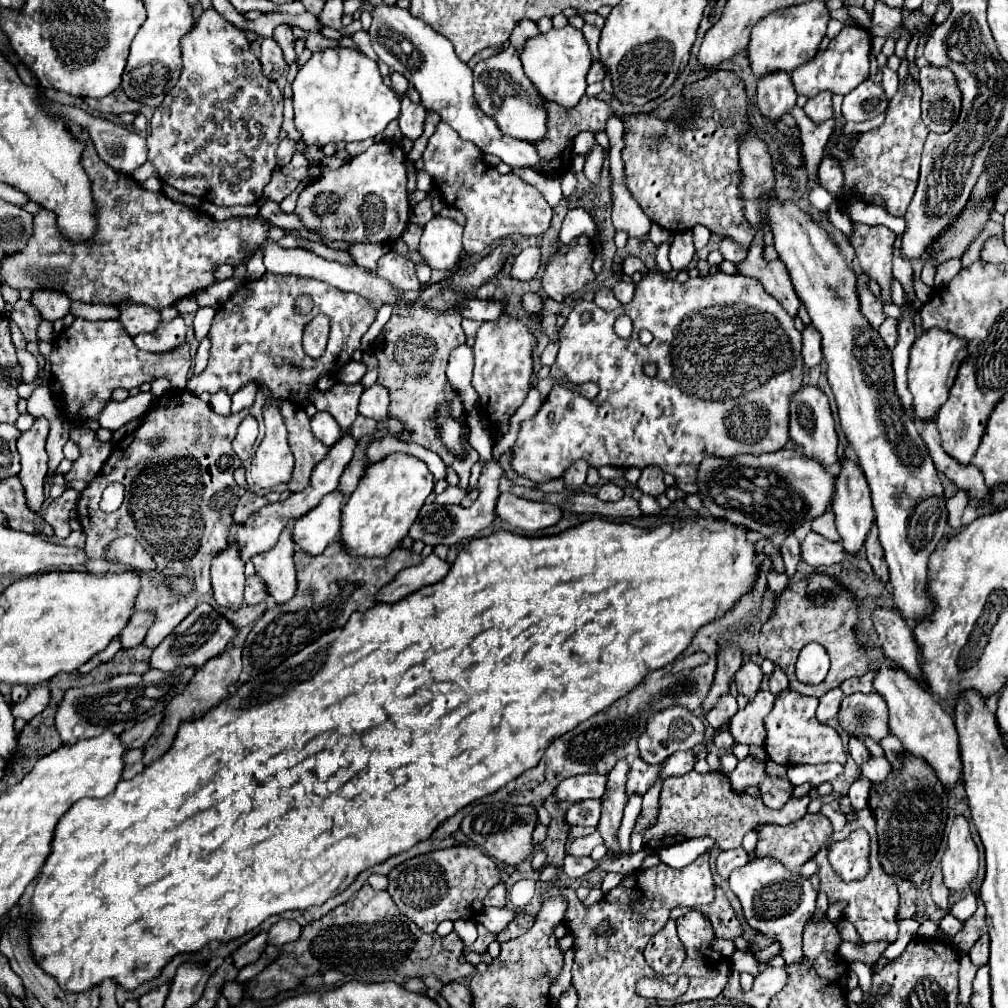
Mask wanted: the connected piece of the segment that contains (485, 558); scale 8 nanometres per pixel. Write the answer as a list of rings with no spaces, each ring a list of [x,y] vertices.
[[[592,519],[586,521],[574,529],[568,529],[560,535],[552,535],[552,537],[522,537],[516,533],[508,533],[508,531],[498,531],[492,533],[488,537],[480,537],[480,539],[472,539],[470,545],[466,549],[462,549],[454,561],[454,565],[450,567],[448,575],[428,587],[422,587],[420,591],[408,595],[406,599],[388,605],[388,603],[378,603],[372,609],[368,609],[366,613],[356,611],[348,623],[344,627],[338,627],[336,631],[330,631],[328,635],[322,635],[316,643],[310,643],[308,647],[304,647],[304,651],[292,655],[290,659],[286,659],[280,667],[276,667],[270,673],[252,677],[250,681],[242,683],[230,697],[222,699],[222,703],[218,703],[216,707],[210,707],[208,713],[202,713],[198,719],[192,721],[184,721],[178,729],[178,735],[172,743],[172,747],[156,761],[152,761],[150,765],[144,767],[144,771],[140,775],[136,775],[130,781],[120,781],[114,789],[114,793],[110,793],[104,799],[80,799],[78,803],[74,803],[58,821],[56,829],[54,829],[54,839],[52,839],[52,851],[46,859],[46,863],[40,869],[40,877],[38,883],[34,887],[34,895],[32,895],[32,907],[30,907],[30,925],[28,925],[28,935],[30,935],[30,951],[32,957],[36,959],[36,963],[48,973],[52,975],[60,989],[68,989],[70,993],[82,993],[88,991],[96,985],[100,985],[104,979],[112,979],[116,981],[116,985],[120,985],[126,991],[136,989],[142,983],[148,983],[156,977],[160,977],[162,969],[180,953],[198,953],[206,947],[206,943],[228,943],[232,939],[238,939],[242,935],[246,935],[248,931],[256,929],[262,921],[266,921],[270,915],[280,915],[284,911],[294,911],[294,909],[308,909],[312,905],[322,905],[326,899],[346,891],[350,887],[350,883],[366,869],[384,863],[386,859],[398,855],[400,851],[408,851],[410,847],[414,847],[420,841],[430,839],[430,835],[436,831],[436,827],[440,823],[444,823],[446,819],[450,819],[454,813],[458,813],[462,807],[470,805],[476,799],[482,799],[494,791],[498,791],[500,787],[504,787],[506,783],[510,783],[512,779],[516,779],[518,775],[522,775],[526,769],[532,769],[538,765],[540,757],[544,755],[546,747],[558,739],[560,735],[572,731],[578,723],[582,723],[584,719],[590,719],[592,715],[604,711],[604,707],[612,705],[616,699],[624,697],[632,687],[636,687],[636,683],[640,683],[640,679],[644,679],[644,675],[648,675],[654,669],[660,669],[668,663],[672,663],[686,647],[688,641],[692,641],[692,635],[706,623],[714,621],[714,617],[718,613],[728,611],[742,595],[746,595],[754,581],[758,577],[758,567],[754,565],[754,545],[746,541],[746,529],[744,527],[734,527],[730,523],[724,521],[706,521],[706,519],[694,519],[694,525],[682,525],[682,523],[674,523],[674,525],[660,525],[654,529],[640,529],[628,523],[610,523],[604,519]]]

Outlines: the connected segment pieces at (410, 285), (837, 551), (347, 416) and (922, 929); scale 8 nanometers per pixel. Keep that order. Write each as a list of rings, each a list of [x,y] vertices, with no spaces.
[[[390,251],[378,259],[376,275],[380,275],[382,279],[388,279],[394,287],[400,287],[404,291],[406,289],[420,291],[422,287],[422,283],[416,277],[414,263],[396,251]]]
[[[810,531],[806,535],[806,539],[800,547],[802,547],[802,561],[812,567],[834,565],[834,563],[840,563],[842,559],[846,559],[846,551],[840,543],[832,543],[814,531]]]
[[[336,383],[332,389],[326,393],[320,393],[318,389],[312,391],[312,401],[318,411],[328,411],[338,425],[348,431],[352,421],[358,415],[358,401],[362,395],[362,385],[346,385],[346,383]]]
[[[925,920],[918,929],[918,937],[921,939],[932,939],[936,936],[938,925],[931,920]]]

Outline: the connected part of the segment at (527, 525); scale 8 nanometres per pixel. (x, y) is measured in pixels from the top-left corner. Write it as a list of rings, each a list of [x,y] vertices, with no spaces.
[[[504,493],[498,499],[496,513],[500,519],[524,531],[538,531],[556,525],[562,519],[562,511],[550,503],[536,503],[520,499],[512,493]]]

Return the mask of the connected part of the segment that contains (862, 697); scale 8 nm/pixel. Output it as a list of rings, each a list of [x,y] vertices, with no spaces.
[[[854,693],[854,695],[844,697],[840,705],[840,713],[838,713],[838,723],[848,735],[856,735],[858,739],[864,739],[870,735],[874,741],[880,741],[882,737],[890,733],[888,731],[888,707],[878,693]]]

